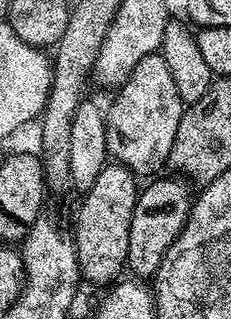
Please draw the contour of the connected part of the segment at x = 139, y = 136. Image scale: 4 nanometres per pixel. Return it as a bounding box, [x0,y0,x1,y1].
[107,52,183,176]

